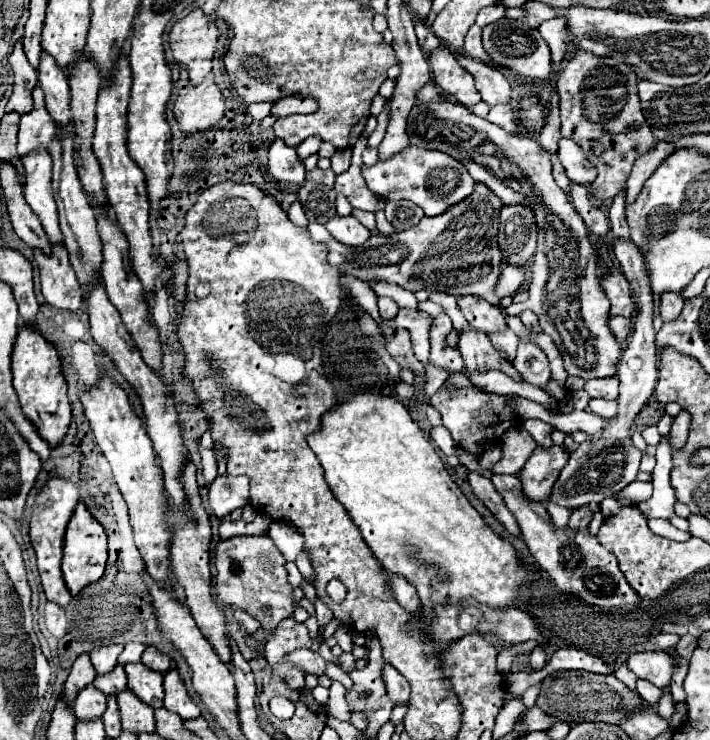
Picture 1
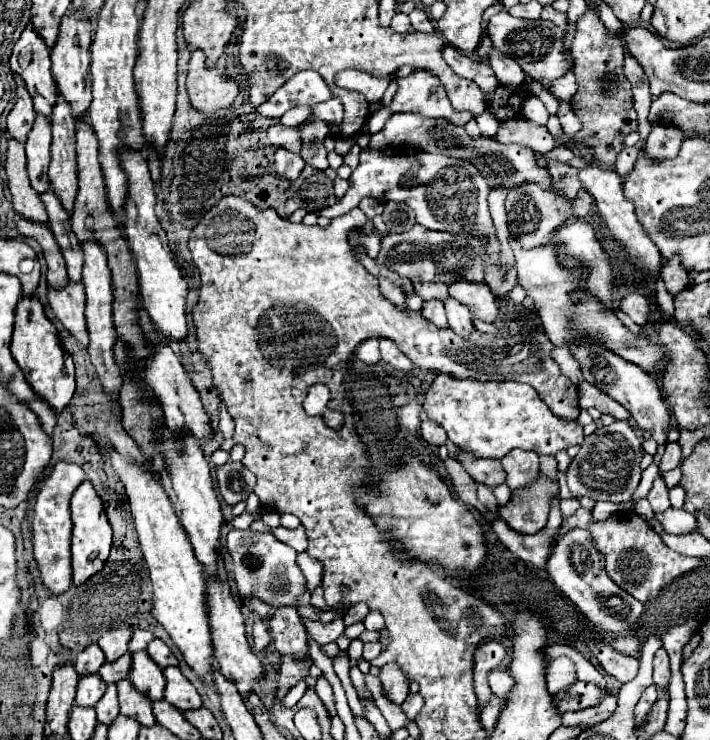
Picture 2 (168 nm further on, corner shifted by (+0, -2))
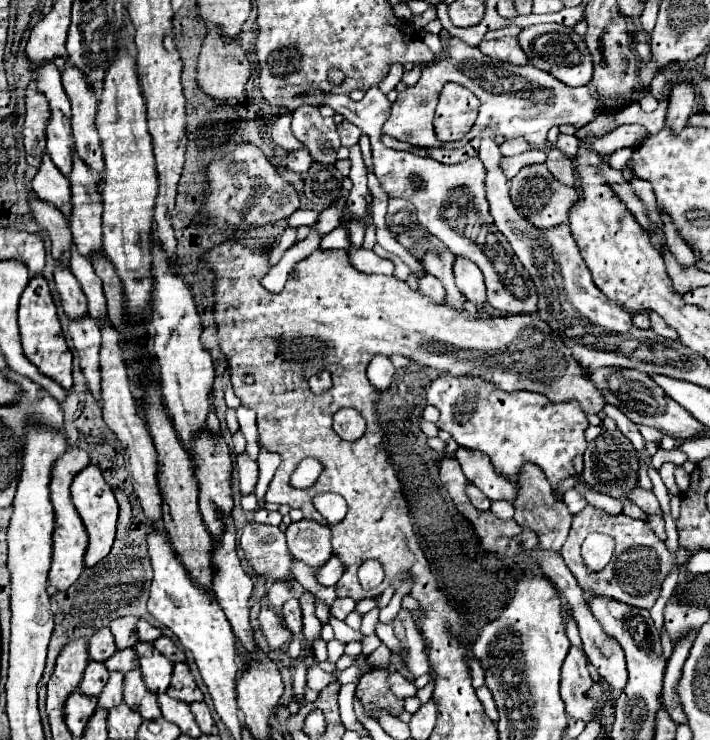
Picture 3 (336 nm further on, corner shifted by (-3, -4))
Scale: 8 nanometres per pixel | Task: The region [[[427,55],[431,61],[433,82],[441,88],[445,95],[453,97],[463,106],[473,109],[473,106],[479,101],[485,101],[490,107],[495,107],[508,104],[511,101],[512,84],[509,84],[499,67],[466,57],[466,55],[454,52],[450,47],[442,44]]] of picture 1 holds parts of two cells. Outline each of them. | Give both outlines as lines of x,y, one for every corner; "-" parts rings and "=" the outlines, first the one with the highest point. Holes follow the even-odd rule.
441,44
440,47
427,54
431,61
433,82
445,95
473,109
475,104
482,101
481,96
477,91
473,75
459,64
454,53
450,47
=
455,52
454,55
459,64
473,75
482,101
490,107
505,105
511,101
512,84
509,84
499,67
466,57
459,52

